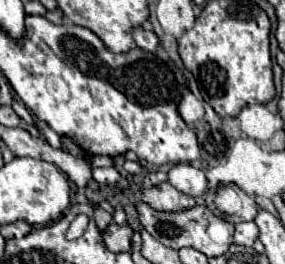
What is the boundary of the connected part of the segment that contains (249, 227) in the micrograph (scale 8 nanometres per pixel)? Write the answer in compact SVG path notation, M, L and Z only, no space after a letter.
M247 221L247 223L237 223L235 225L235 243L239 245L245 245L245 247L251 247L257 239L259 231L257 231L257 223L255 221Z

